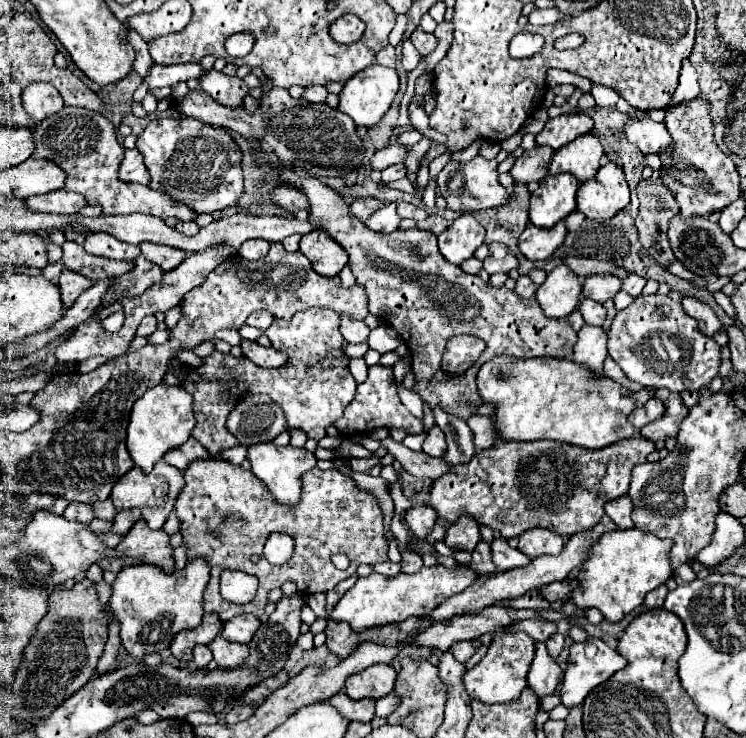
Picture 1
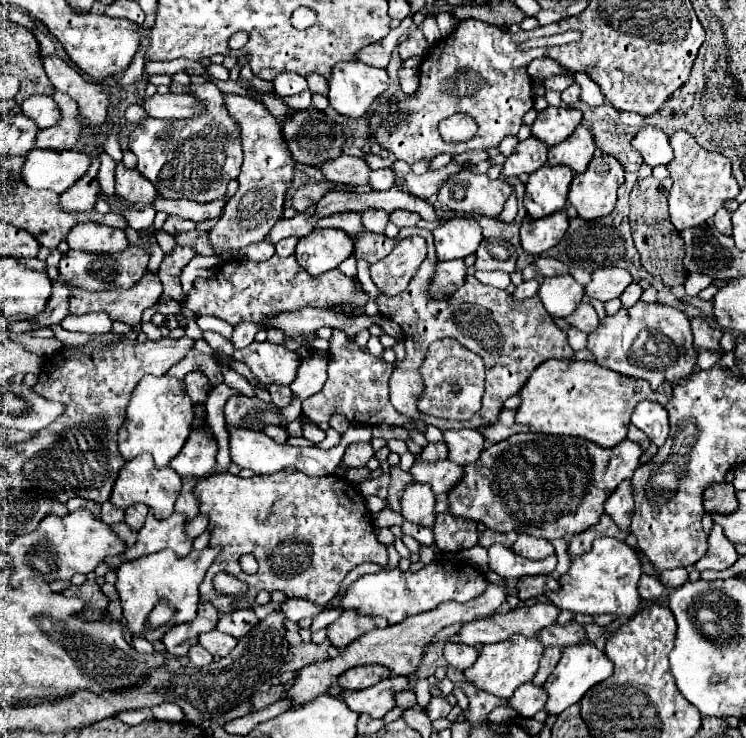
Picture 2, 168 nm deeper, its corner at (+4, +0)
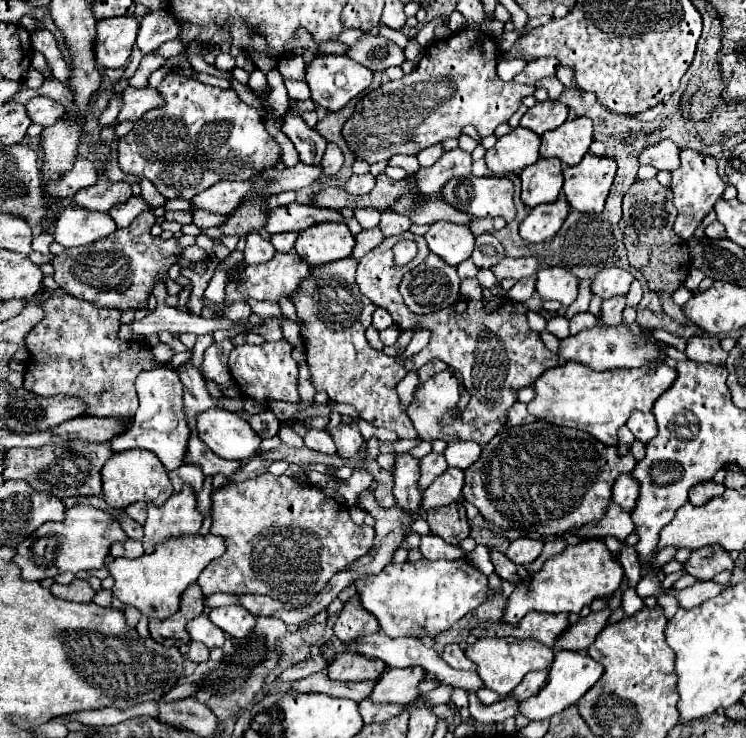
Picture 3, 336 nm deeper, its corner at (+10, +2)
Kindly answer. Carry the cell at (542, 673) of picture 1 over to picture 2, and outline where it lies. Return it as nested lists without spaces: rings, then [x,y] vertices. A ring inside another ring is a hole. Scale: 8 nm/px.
[[[534,682],[522,684],[522,688],[518,688],[510,698],[510,706],[518,710],[518,714],[524,718],[532,718],[538,710],[544,708],[544,704],[546,704],[546,690],[544,686],[536,686]]]

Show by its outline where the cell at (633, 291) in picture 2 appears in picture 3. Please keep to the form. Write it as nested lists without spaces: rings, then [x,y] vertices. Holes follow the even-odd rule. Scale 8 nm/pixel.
[[[616,296],[610,300],[604,300],[600,306],[600,322],[606,326],[618,326],[622,322],[622,310],[624,310],[626,298]]]

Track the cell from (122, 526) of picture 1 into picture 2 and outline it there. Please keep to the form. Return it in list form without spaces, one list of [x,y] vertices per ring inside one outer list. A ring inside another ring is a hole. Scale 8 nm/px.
[[[136,504],[136,506],[132,506],[132,508],[126,510],[124,522],[126,522],[132,530],[140,530],[142,524],[144,524],[144,520],[146,520],[146,514],[148,514],[148,508],[146,508],[144,504]]]

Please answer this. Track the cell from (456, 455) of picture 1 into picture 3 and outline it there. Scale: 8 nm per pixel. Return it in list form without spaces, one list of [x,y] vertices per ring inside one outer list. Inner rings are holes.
[[[448,442],[444,456],[450,466],[466,470],[480,458],[480,446],[474,442]]]

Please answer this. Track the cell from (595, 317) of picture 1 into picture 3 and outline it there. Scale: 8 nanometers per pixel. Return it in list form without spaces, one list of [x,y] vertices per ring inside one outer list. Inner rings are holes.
[[[582,312],[582,314],[576,314],[572,320],[570,320],[570,334],[578,334],[582,330],[588,330],[592,326],[598,324],[598,318],[590,312]]]

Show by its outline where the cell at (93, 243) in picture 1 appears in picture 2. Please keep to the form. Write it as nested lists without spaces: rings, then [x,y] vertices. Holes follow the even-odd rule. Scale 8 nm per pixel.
[[[94,222],[74,226],[66,240],[72,250],[82,250],[92,254],[122,252],[128,246],[124,230],[110,228],[104,224],[94,224]]]

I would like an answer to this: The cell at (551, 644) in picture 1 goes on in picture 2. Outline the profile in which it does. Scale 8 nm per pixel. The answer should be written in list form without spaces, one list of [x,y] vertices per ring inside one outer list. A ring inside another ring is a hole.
[[[546,646],[544,648],[544,656],[542,656],[542,662],[540,662],[540,668],[538,668],[538,672],[536,672],[536,676],[534,676],[534,684],[544,684],[546,682],[546,678],[548,678],[548,674],[554,670],[554,666],[558,664],[558,660],[560,660],[560,648],[550,648],[550,646]]]

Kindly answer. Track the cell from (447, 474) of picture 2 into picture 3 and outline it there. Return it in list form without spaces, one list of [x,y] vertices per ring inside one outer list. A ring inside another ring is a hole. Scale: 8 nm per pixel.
[[[448,468],[440,478],[436,478],[424,492],[424,508],[432,510],[436,506],[446,506],[458,502],[464,486],[464,472],[458,468]]]

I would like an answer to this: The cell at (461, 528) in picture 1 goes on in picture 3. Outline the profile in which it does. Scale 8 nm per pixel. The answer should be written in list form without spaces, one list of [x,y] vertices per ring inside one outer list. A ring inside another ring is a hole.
[[[460,502],[452,506],[440,506],[440,510],[428,510],[426,516],[430,532],[444,538],[444,542],[458,546],[468,534],[470,524],[466,522],[466,510]]]

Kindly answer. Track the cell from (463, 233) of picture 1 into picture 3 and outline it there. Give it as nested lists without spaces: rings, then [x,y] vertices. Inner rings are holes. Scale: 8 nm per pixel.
[[[436,222],[426,232],[426,242],[432,254],[440,256],[444,262],[458,266],[468,260],[474,250],[474,234],[470,226],[454,222]]]

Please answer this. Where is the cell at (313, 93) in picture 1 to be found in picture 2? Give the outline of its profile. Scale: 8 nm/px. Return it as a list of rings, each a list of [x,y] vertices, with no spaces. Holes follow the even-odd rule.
[[[283,72],[279,74],[274,80],[274,90],[280,94],[280,96],[292,96],[292,94],[298,94],[302,90],[308,90],[308,82],[306,78],[293,73]]]

